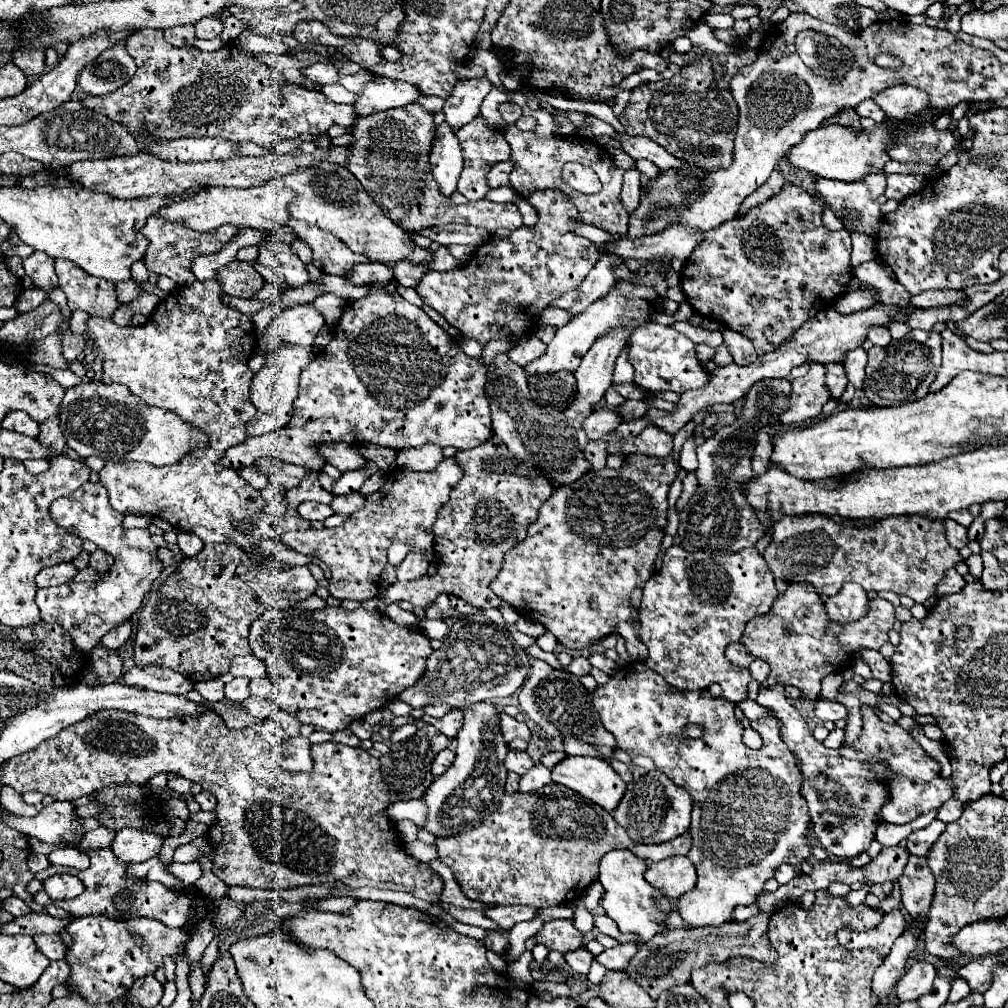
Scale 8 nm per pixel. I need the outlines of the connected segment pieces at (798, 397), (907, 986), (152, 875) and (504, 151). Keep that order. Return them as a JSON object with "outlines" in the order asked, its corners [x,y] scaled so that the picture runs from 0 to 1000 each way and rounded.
{"outlines":[[[[806,361],[802,371],[786,379],[784,405],[774,411],[776,421],[796,421],[813,413],[815,403],[825,395],[819,385],[819,365]]],[[[909,954],[889,976],[889,990],[893,994],[911,992],[913,988],[925,984],[925,974],[929,970],[929,960],[921,954]]],[[[149,851],[147,855],[139,855],[139,857],[129,857],[125,861],[125,871],[131,871],[131,873],[151,873],[151,875],[161,875],[163,879],[171,881],[171,883],[181,883],[181,875],[171,871],[167,865],[165,865],[165,859],[157,853],[157,851]]],[[[472,115],[464,125],[458,125],[452,131],[452,137],[458,145],[458,153],[460,154],[460,169],[454,179],[454,190],[464,198],[478,198],[482,194],[482,190],[486,188],[482,183],[482,173],[494,159],[504,157],[504,153],[506,153],[504,141],[500,141],[500,135],[496,129],[482,125],[476,115]]]]}

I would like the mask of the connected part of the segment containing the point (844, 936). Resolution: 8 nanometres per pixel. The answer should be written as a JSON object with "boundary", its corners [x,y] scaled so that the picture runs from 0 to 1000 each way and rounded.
{"boundary":[[[887,901],[885,905],[877,907],[875,915],[859,925],[843,925],[843,923],[835,923],[831,927],[833,935],[843,940],[843,942],[851,942],[851,940],[867,940],[875,950],[883,944],[887,933],[899,923],[899,915],[895,909],[893,901]]]}

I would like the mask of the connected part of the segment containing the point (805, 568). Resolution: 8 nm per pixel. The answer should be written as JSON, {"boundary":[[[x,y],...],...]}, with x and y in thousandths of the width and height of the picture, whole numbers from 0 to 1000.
{"boundary":[[[917,510],[905,512],[883,512],[871,516],[869,522],[861,524],[843,524],[833,522],[817,512],[776,512],[768,520],[768,532],[758,548],[758,556],[766,565],[768,573],[780,577],[802,577],[808,579],[812,589],[827,591],[837,577],[851,577],[857,585],[885,585],[891,591],[901,591],[907,597],[917,597],[923,591],[929,591],[929,579],[937,573],[940,563],[946,563],[956,554],[944,544],[938,536],[937,516],[923,516]]]}

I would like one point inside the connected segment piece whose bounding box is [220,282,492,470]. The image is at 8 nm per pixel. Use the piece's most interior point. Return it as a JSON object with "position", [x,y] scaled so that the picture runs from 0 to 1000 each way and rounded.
{"position":[387,373]}

